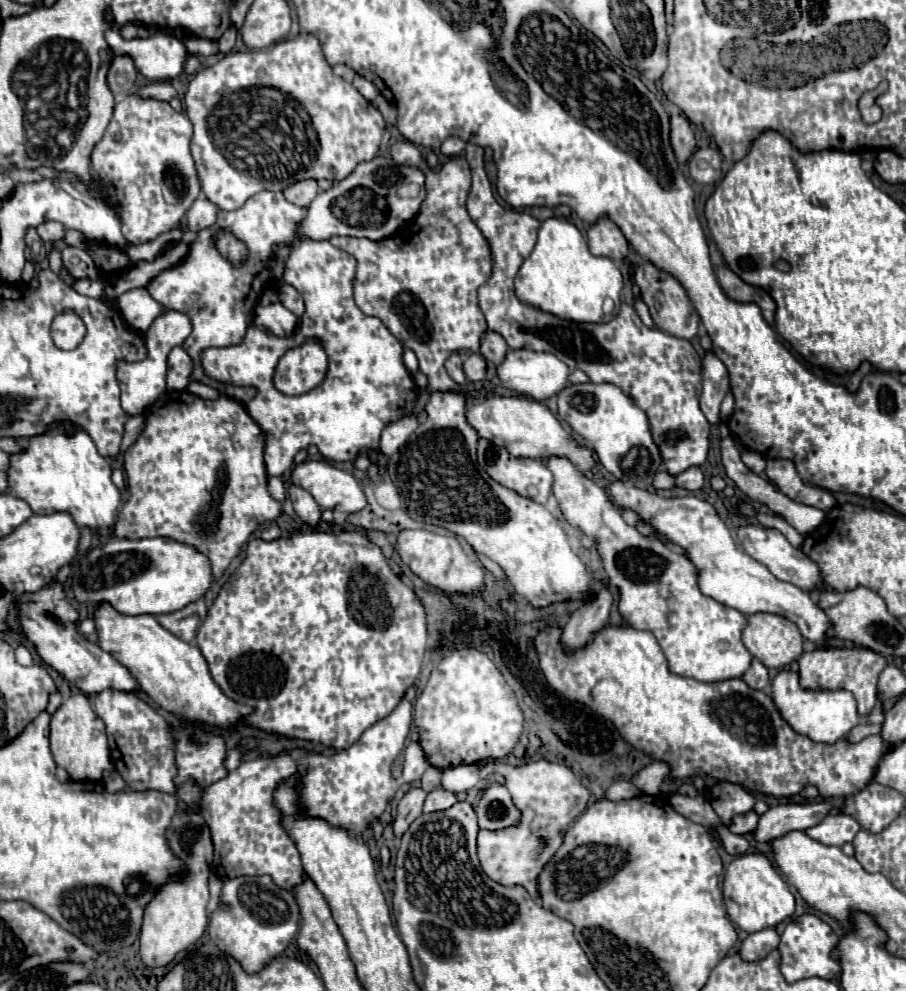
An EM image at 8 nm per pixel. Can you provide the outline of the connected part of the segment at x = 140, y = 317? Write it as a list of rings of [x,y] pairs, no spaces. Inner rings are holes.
[[[146,288],[125,292],[117,300],[117,306],[121,306],[121,314],[129,328],[139,330],[143,334],[149,330],[153,320],[165,312],[165,308],[151,297]]]

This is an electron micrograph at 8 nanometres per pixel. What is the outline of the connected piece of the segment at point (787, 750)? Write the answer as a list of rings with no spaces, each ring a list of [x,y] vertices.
[[[547,626],[533,638],[547,682],[567,700],[585,704],[593,712],[599,712],[599,716],[611,720],[615,728],[619,728],[619,734],[637,750],[649,754],[653,760],[669,762],[671,776],[691,778],[693,774],[709,774],[717,780],[739,782],[751,792],[773,796],[791,796],[803,786],[813,784],[819,788],[823,798],[845,798],[863,790],[873,780],[877,764],[883,758],[881,736],[867,736],[859,744],[847,744],[847,740],[837,744],[817,744],[811,738],[797,734],[781,718],[777,708],[773,708],[773,698],[761,690],[749,688],[741,678],[707,684],[673,674],[667,668],[667,660],[651,632],[643,632],[633,626],[603,626],[595,632],[591,642],[575,652],[563,648],[561,634],[563,630],[559,626]]]

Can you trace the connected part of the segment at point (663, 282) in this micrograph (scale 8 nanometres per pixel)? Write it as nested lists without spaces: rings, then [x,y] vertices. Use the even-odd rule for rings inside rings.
[[[645,260],[635,270],[635,282],[637,282],[639,290],[641,290],[643,302],[649,306],[649,312],[651,312],[651,318],[653,318],[655,326],[661,332],[667,332],[667,334],[671,334],[675,338],[687,338],[687,340],[691,340],[697,334],[699,314],[697,314],[695,306],[691,304],[685,288],[679,284],[679,280],[675,276],[671,276],[669,272],[657,268],[653,262]]]

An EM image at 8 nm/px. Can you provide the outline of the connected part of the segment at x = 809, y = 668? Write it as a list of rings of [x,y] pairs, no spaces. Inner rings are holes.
[[[819,648],[799,658],[799,682],[807,690],[849,690],[857,700],[861,716],[869,714],[877,702],[877,678],[887,660],[867,648]]]

